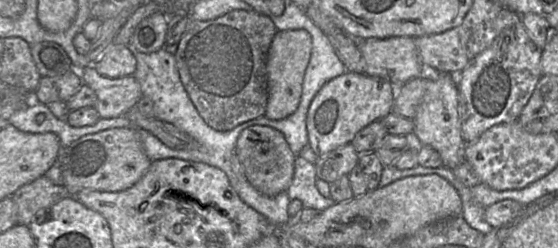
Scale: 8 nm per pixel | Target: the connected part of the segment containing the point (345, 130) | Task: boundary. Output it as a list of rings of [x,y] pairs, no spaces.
[[[350,71],[327,82],[313,98],[308,110],[308,144],[314,153],[320,157],[351,143],[360,130],[393,112],[396,89],[385,79]]]

